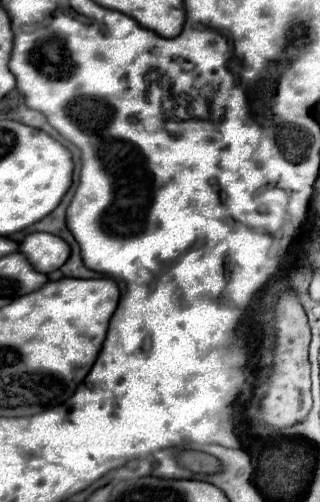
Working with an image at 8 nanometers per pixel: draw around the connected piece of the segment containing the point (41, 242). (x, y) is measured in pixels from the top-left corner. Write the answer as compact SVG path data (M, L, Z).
M32 232L24 236L24 240L18 244L18 252L26 256L26 260L44 274L50 274L58 270L70 256L68 244L46 232Z

